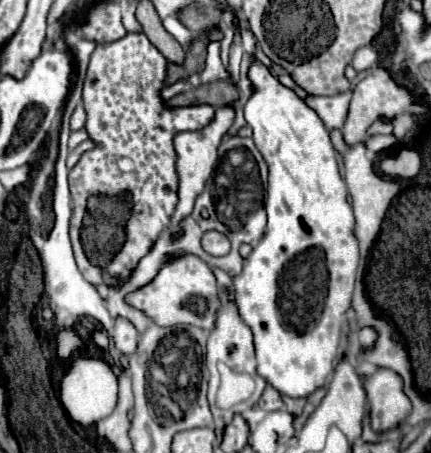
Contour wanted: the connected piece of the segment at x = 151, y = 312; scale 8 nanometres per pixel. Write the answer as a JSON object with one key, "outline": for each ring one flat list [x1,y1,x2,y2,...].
{"outline":[[180,253,166,257,158,275,144,287,128,293,124,301,144,313,158,327,178,327,178,325,196,325,202,329,214,327,214,313,218,309,218,285,212,269,196,255]]}

